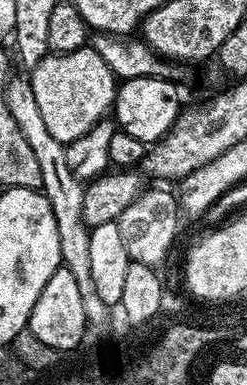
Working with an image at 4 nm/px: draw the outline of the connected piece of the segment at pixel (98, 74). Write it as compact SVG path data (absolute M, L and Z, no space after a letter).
M91 46L45 56L33 67L28 81L47 131L64 145L75 142L75 138L83 138L83 134L110 115L119 87L107 62L103 62Z

